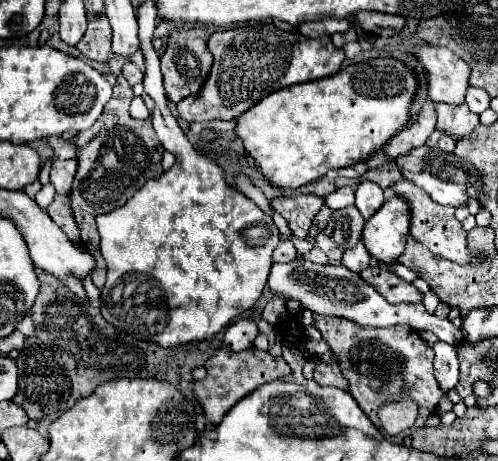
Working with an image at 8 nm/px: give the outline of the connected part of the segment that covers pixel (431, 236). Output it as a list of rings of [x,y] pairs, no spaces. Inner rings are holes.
[[[399,180],[393,186],[395,194],[403,196],[409,204],[411,204],[411,236],[421,242],[427,250],[431,250],[435,256],[439,258],[447,258],[451,262],[459,262],[459,264],[477,264],[479,258],[469,254],[469,246],[467,246],[467,234],[461,226],[461,222],[453,216],[455,210],[437,204],[435,200],[431,200],[431,196],[427,196],[427,192],[423,192],[419,186],[411,184],[409,180]]]

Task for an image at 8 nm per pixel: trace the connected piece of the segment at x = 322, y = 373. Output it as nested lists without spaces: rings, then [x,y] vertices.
[[[317,358],[317,368],[315,368],[315,382],[321,386],[335,386],[341,390],[349,388],[349,382],[343,378],[341,370],[337,364],[323,364],[321,358]]]

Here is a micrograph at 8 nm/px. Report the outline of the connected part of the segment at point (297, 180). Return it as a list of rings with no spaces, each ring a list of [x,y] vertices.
[[[395,58],[349,64],[323,80],[273,92],[237,118],[235,132],[267,182],[299,188],[331,168],[353,166],[381,150],[409,122],[417,86],[415,72]]]

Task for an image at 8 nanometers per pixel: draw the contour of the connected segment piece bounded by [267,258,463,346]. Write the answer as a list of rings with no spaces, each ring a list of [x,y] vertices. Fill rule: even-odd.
[[[297,258],[289,264],[273,264],[269,282],[269,290],[273,296],[283,298],[285,302],[295,300],[303,310],[309,310],[313,314],[321,316],[337,316],[345,318],[357,326],[369,326],[369,328],[387,328],[395,324],[409,324],[417,332],[429,330],[437,334],[439,340],[457,346],[463,340],[463,334],[459,328],[455,328],[449,320],[431,316],[423,304],[389,304],[373,286],[369,286],[359,274],[347,272],[343,264],[315,264],[305,258]]]

